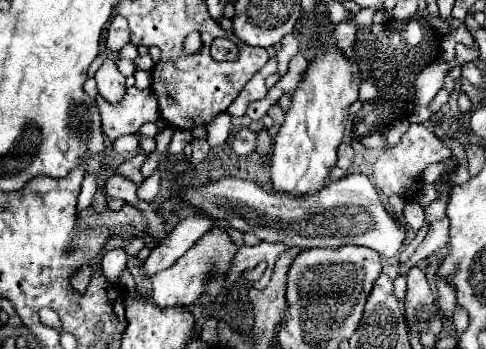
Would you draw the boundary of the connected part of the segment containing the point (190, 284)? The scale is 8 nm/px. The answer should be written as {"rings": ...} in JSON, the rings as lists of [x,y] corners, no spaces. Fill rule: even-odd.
{"rings":[[[213,228],[213,232],[207,232],[171,268],[155,274],[155,278],[153,278],[153,294],[151,294],[153,302],[159,308],[169,308],[169,306],[177,306],[177,304],[183,304],[183,306],[197,304],[197,306],[201,306],[207,276],[213,272],[213,268],[215,268],[217,274],[225,274],[229,270],[229,262],[233,260],[235,252],[237,252],[237,246],[229,240],[229,236],[223,230]]]}

